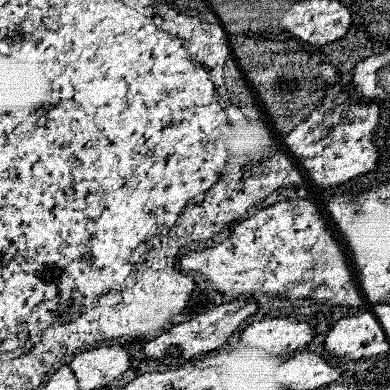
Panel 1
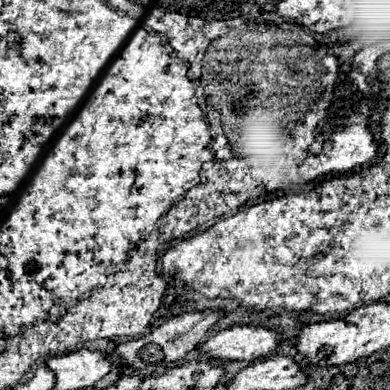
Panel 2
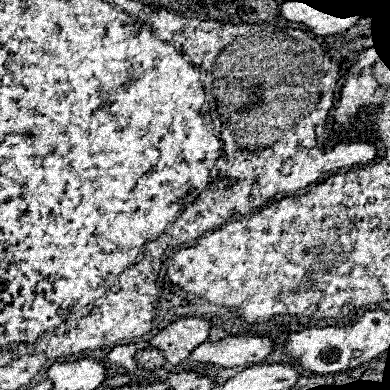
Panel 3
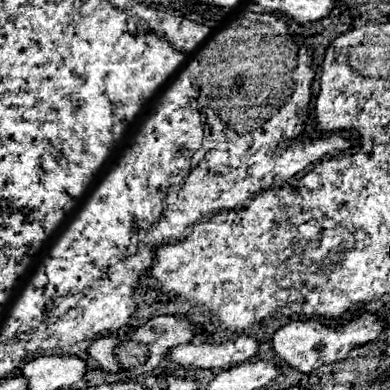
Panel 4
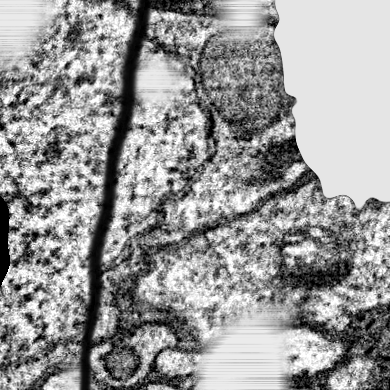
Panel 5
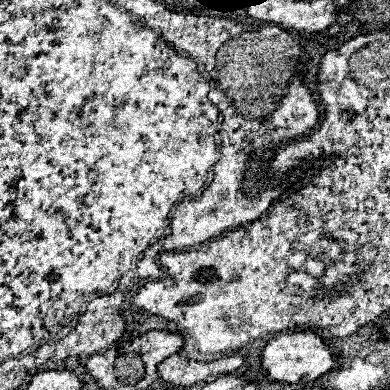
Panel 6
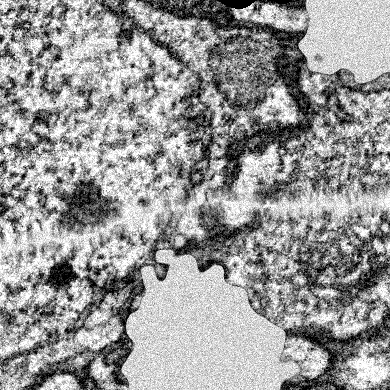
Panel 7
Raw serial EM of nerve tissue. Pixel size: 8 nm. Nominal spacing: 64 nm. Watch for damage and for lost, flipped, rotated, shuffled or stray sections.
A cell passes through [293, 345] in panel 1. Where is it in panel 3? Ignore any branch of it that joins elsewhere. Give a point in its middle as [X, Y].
[240, 350]

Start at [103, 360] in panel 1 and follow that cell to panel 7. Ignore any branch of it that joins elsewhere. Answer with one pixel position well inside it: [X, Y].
[57, 389]

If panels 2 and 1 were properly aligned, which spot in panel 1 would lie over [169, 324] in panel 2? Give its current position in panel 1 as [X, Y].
[187, 322]

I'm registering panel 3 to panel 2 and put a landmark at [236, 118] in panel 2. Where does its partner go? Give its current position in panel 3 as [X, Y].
[242, 122]

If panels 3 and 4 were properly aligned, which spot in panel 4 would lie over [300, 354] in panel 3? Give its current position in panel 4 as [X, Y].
[292, 348]

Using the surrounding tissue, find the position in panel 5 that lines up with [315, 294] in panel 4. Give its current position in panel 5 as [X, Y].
[313, 298]

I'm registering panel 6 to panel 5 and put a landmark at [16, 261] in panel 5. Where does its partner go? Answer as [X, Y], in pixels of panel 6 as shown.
[0, 257]

